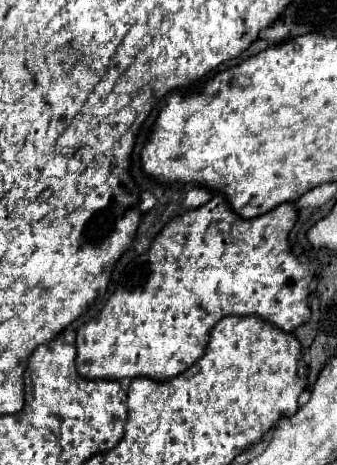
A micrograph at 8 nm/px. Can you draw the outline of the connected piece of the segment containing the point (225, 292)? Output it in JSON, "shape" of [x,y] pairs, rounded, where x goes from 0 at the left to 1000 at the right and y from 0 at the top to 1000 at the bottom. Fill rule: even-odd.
{"shape":[[[647,415],[611,441],[516,467],[463,505],[439,553],[404,553],[380,570],[303,673],[231,708],[226,794],[237,811],[344,819],[421,806],[451,815],[522,811],[611,759],[623,708],[671,677],[760,673],[849,716],[902,699],[920,686],[920,609],[944,566],[890,566],[866,548],[855,505],[878,475],[884,449],[872,437],[843,437],[754,471],[718,471]]]}

